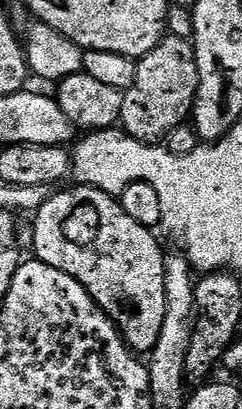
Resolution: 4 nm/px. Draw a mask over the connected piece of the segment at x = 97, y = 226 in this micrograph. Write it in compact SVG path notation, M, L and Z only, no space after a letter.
M72 187L54 191L32 217L32 255L47 266L55 266L55 270L63 270L63 274L71 274L75 282L82 284L87 294L91 294L91 298L112 318L125 343L134 352L152 353L164 326L166 253L161 253L161 244L150 229L139 226L135 218L128 216L118 197L108 196L98 188Z

